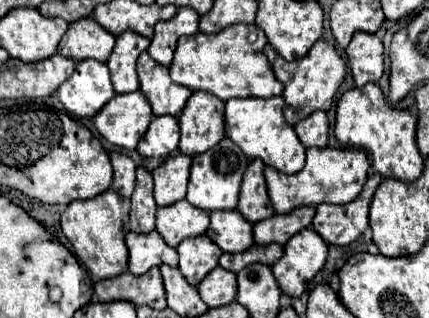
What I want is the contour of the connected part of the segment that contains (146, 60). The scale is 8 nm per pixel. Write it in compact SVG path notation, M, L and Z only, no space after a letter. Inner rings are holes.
M143 52L137 60L137 74L141 82L139 90L147 96L153 114L179 116L187 104L187 98L191 96L191 90L175 84L169 76L169 68L155 62L147 52Z

